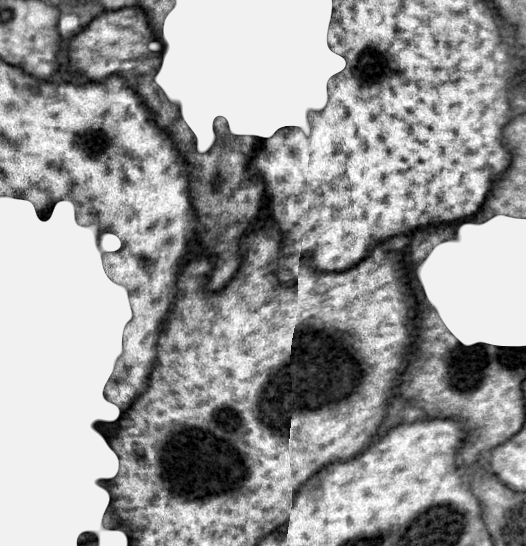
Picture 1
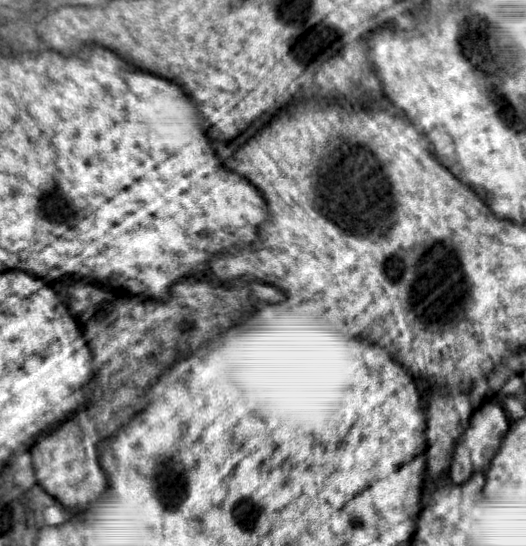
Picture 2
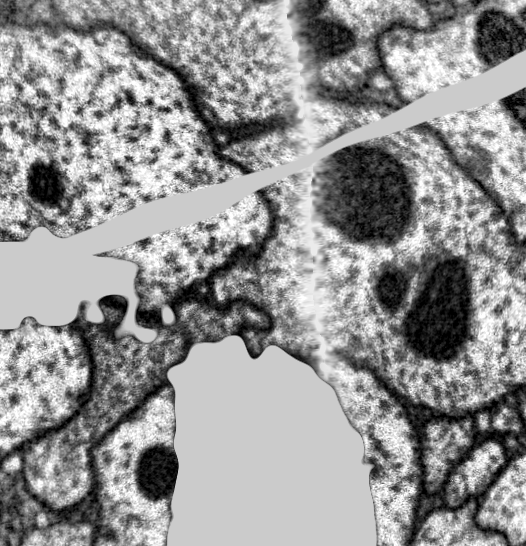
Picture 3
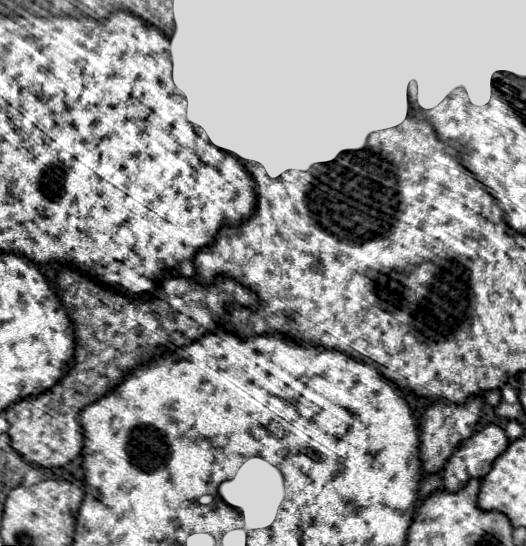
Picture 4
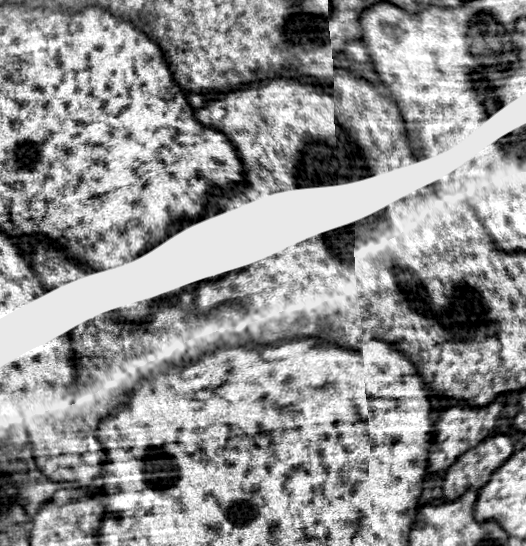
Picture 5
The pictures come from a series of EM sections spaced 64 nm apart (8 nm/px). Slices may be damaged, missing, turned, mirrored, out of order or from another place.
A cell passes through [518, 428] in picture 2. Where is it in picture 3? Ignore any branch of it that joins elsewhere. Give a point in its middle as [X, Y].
[525, 501]

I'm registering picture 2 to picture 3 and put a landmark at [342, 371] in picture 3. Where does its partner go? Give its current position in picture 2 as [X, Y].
[365, 349]

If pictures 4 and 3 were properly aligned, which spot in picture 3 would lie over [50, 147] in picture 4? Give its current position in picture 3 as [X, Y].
[34, 145]

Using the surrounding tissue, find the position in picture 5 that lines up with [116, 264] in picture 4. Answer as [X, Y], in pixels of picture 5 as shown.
[98, 244]

